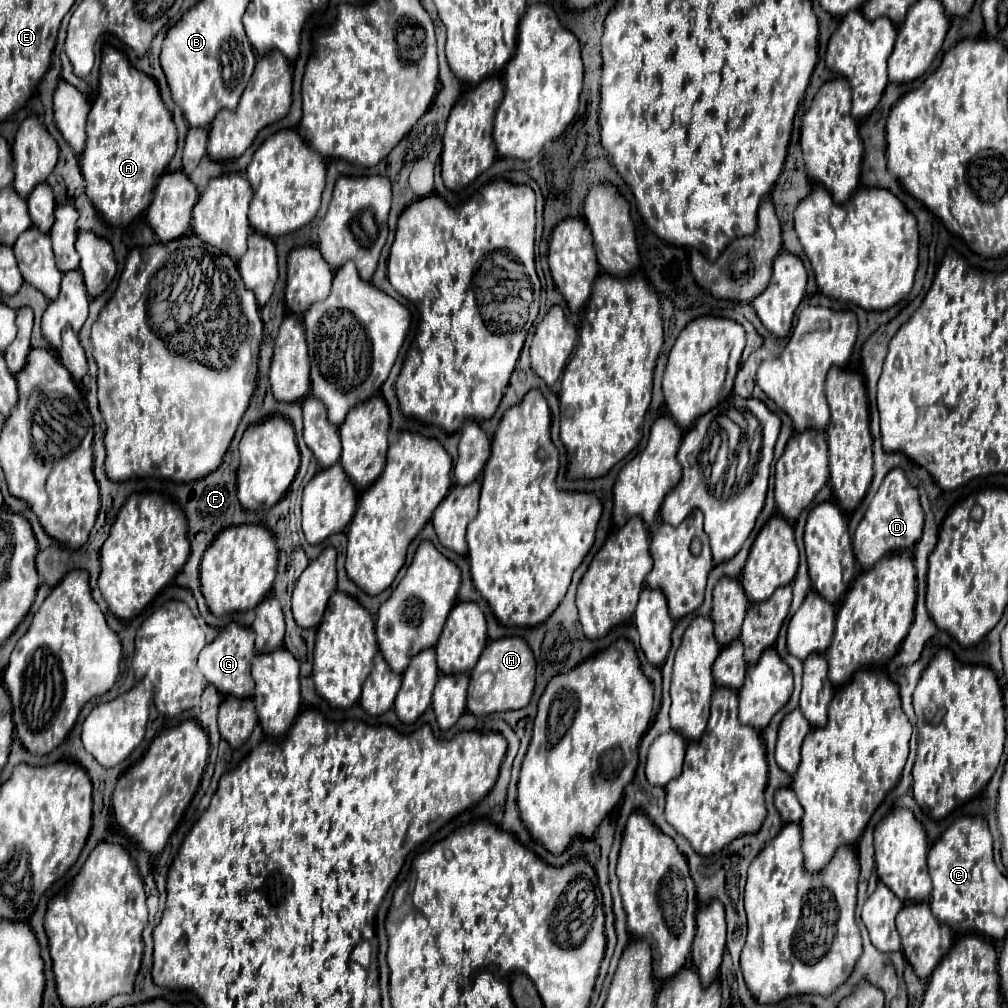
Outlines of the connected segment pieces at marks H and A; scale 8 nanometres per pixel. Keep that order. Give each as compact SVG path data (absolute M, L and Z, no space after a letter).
M502 637L496 641L490 641L486 649L482 651L476 667L472 669L472 677L476 679L480 673L492 671L496 675L494 685L488 695L474 699L468 697L468 711L472 715L488 715L496 711L508 711L508 709L522 709L530 703L532 691L534 691L534 677L536 677L536 665L534 665L534 655L526 639L522 637Z
M106 45L102 47L102 65L100 65L100 89L98 97L92 103L86 125L86 147L82 151L82 175L86 179L86 195L94 201L94 207L102 213L104 221L110 225L128 225L132 223L148 205L154 193L154 185L160 175L166 171L174 151L176 151L176 125L168 113L158 85L152 77L138 71L124 53Z

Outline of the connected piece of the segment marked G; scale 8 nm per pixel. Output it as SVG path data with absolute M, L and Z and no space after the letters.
M238 623L226 625L218 637L208 643L198 657L198 669L206 677L210 685L214 685L224 695L234 697L252 697L254 693L254 679L250 675L250 661L254 657L254 631L242 627Z

